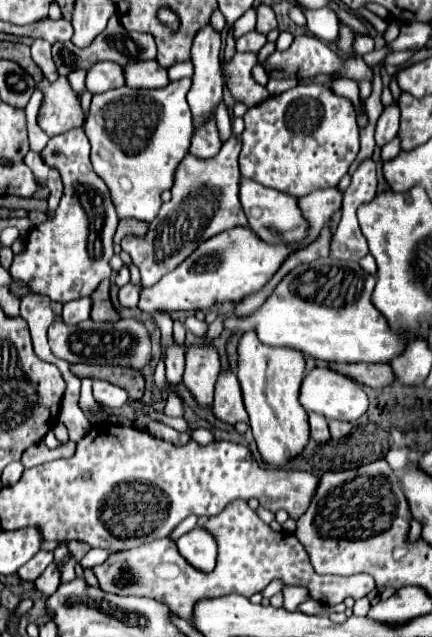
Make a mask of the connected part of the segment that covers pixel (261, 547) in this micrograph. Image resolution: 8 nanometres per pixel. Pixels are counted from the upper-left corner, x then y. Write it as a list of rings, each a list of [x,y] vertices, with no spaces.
[[[234,501],[224,509],[224,513],[210,517],[204,529],[214,535],[218,541],[218,561],[212,573],[200,573],[192,569],[178,553],[174,541],[162,539],[152,541],[148,545],[118,551],[102,565],[94,567],[99,586],[116,595],[138,595],[150,597],[154,601],[166,603],[172,613],[190,621],[192,605],[202,597],[220,597],[238,593],[244,597],[252,597],[260,593],[272,579],[282,579],[284,585],[304,585],[310,589],[312,599],[326,605],[338,605],[346,597],[360,599],[366,597],[374,587],[374,579],[368,575],[352,575],[352,577],[336,577],[336,575],[318,575],[314,573],[306,549],[296,541],[294,533],[276,533],[270,525],[262,523],[260,517],[248,507],[244,501]]]

